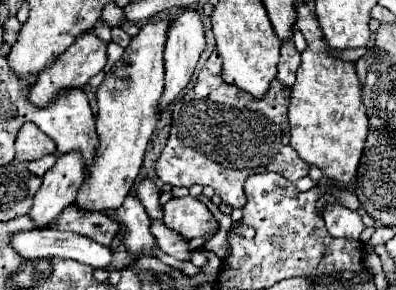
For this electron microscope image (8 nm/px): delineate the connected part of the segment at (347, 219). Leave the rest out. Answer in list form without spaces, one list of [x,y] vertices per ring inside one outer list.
[[[326,202],[322,206],[322,218],[326,220],[326,228],[330,236],[336,238],[360,238],[364,230],[360,214],[344,208],[342,204]]]

